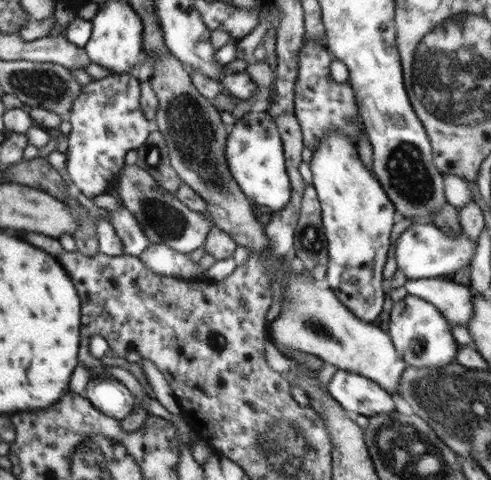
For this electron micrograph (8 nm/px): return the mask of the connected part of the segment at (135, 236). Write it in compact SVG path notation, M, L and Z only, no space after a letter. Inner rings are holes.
M120 206L119 210L106 211L112 216L110 223L114 226L118 237L122 240L124 255L139 257L151 241L140 227L138 219L128 209Z

